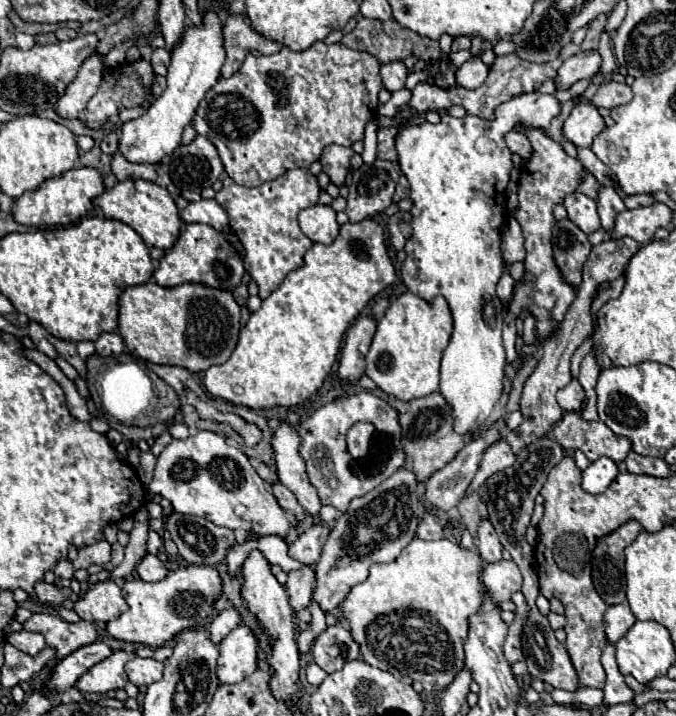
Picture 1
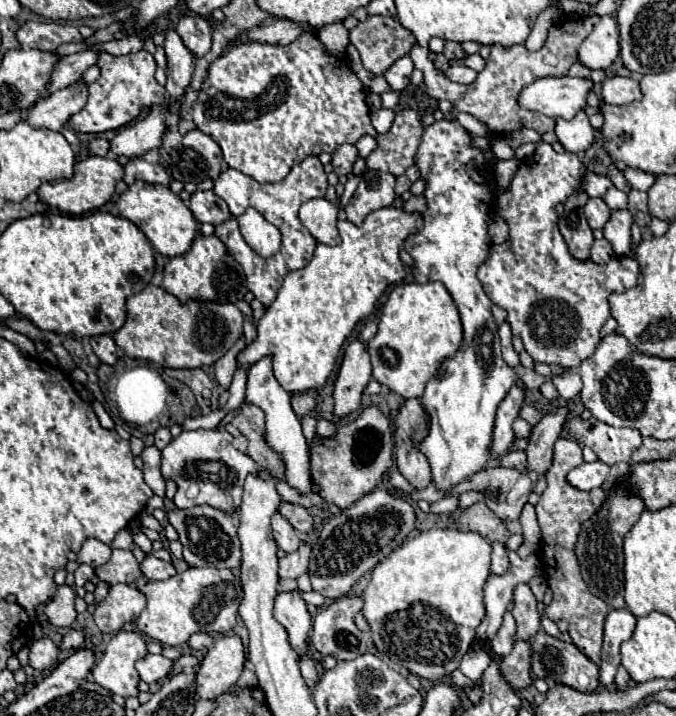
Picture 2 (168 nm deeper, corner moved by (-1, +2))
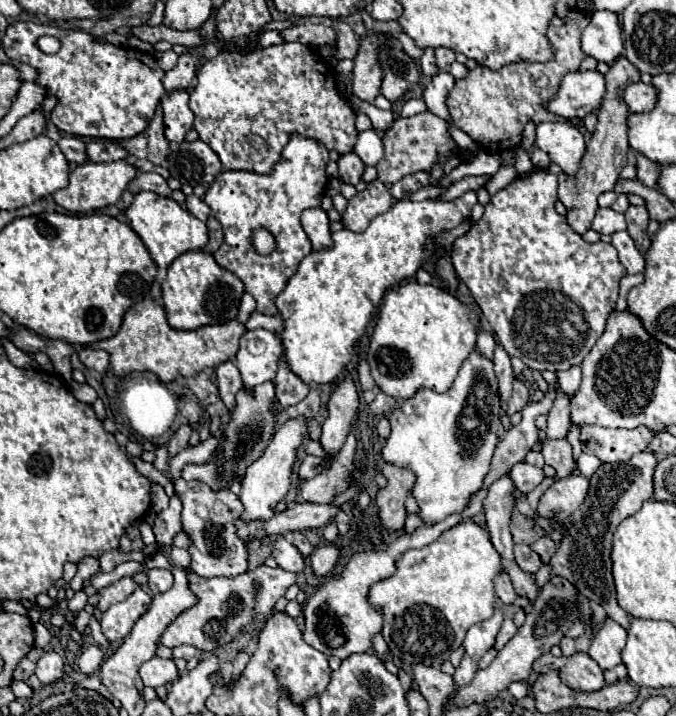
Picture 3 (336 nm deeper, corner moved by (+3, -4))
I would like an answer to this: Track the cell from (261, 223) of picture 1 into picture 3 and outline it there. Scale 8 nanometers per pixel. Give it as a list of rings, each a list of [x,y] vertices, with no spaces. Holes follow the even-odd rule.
[[[294,134],[294,138],[290,138],[282,150],[282,160],[274,166],[272,174],[262,176],[242,170],[220,172],[204,196],[212,216],[222,224],[224,230],[224,242],[214,252],[214,258],[222,268],[234,272],[242,280],[246,292],[254,296],[258,302],[258,312],[262,314],[278,314],[274,306],[276,296],[284,290],[288,278],[296,272],[302,258],[312,252],[312,244],[300,226],[300,212],[320,206],[324,186],[328,182],[326,164],[328,150],[320,142],[306,142],[306,138],[298,138],[298,134]],[[256,228],[274,232],[278,246],[270,256],[260,256],[250,246],[250,232]]]

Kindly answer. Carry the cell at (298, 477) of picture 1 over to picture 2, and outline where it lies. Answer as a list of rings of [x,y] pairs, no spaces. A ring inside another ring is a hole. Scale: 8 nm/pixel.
[[[264,356],[262,360],[254,362],[248,368],[248,382],[246,382],[246,400],[266,412],[266,442],[276,450],[282,452],[286,462],[286,478],[292,488],[298,492],[310,492],[312,480],[310,480],[310,452],[306,446],[306,438],[302,434],[302,426],[298,416],[294,414],[290,406],[290,394],[278,384],[272,372],[272,360],[270,356]]]

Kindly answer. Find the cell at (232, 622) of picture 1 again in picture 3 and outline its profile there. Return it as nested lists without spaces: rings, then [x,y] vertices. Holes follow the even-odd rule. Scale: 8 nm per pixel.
[[[184,644],[184,646],[178,646],[172,650],[174,658],[184,658],[184,660],[192,660],[192,658],[200,658],[200,650],[196,646],[190,646],[190,644]]]

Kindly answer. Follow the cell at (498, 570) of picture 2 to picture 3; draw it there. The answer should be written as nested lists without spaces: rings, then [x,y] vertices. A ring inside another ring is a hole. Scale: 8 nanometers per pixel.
[[[504,570],[494,578],[494,590],[496,590],[498,598],[502,600],[502,604],[512,604],[516,600],[516,592],[514,592],[512,582]]]

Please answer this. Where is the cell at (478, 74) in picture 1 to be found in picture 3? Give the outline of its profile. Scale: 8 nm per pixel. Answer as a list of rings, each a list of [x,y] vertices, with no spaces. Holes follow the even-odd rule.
[[[438,72],[436,76],[432,76],[432,80],[426,84],[426,90],[424,90],[424,100],[426,100],[428,112],[444,118],[450,124],[452,124],[452,116],[448,114],[444,100],[450,94],[450,90],[454,88],[454,82],[456,82],[456,78],[450,72]]]

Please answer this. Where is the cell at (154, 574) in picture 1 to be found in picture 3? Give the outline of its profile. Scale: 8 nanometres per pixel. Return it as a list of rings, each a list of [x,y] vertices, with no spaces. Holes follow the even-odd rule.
[[[154,568],[154,570],[148,570],[148,586],[152,592],[166,592],[172,588],[172,572],[170,570],[164,570],[164,568]]]

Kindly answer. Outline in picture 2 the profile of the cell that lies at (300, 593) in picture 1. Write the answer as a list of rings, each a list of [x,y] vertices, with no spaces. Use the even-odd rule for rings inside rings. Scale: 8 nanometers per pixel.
[[[298,590],[294,592],[280,592],[274,602],[274,618],[286,628],[288,640],[292,650],[298,658],[308,656],[314,662],[324,662],[324,656],[310,648],[308,632],[312,628],[312,618],[306,610],[306,602],[300,598]]]

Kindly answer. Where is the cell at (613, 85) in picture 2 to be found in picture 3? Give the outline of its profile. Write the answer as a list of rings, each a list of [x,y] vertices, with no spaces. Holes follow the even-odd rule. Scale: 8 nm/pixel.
[[[630,84],[624,90],[624,102],[628,104],[630,112],[650,112],[654,108],[654,88],[650,84]]]

